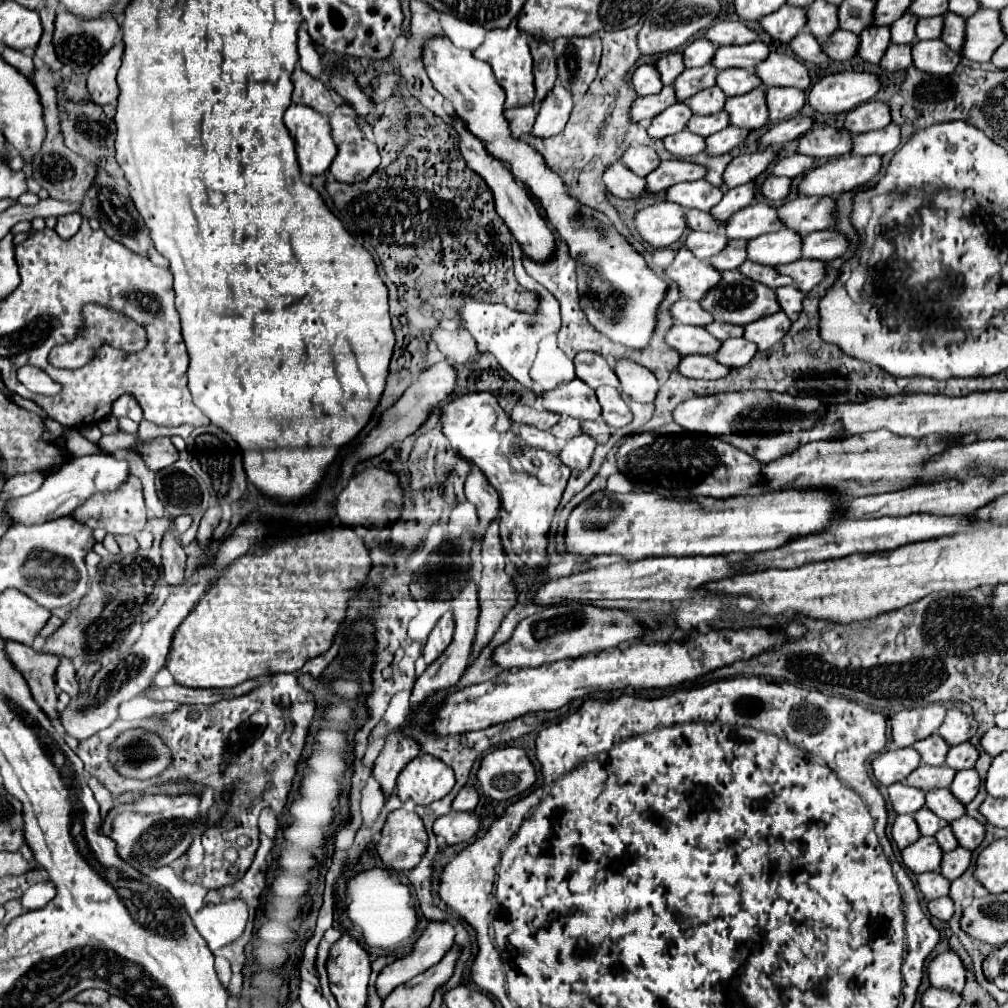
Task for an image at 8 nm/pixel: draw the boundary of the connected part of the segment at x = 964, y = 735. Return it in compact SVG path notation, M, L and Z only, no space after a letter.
M947 710L947 716L943 720L943 724L939 726L939 734L951 744L961 744L967 742L975 732L977 732L979 724L975 718L963 714L961 710Z

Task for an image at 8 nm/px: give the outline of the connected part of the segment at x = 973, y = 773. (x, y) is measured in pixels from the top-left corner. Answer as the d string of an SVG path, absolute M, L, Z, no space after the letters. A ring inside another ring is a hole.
M975 768L961 770L961 772L957 772L957 776L951 784L951 792L957 800L961 800L963 804L969 804L975 798L975 794L979 792L979 784L981 784L981 778Z

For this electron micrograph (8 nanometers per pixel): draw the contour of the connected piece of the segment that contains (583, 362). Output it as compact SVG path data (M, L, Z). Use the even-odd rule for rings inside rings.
M579 352L575 356L575 368L577 368L577 378L581 378L593 390L599 386L611 386L611 388L621 386L613 366L595 352Z

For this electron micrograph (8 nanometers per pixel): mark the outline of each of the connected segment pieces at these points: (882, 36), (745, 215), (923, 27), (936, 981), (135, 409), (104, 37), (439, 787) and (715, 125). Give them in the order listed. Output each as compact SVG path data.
M871 26L861 32L859 56L867 62L879 62L891 44L889 26Z
M755 202L743 210L739 210L739 214L733 214L727 220L727 238L743 238L743 240L751 240L757 238L761 234L769 234L769 232L777 232L783 228L783 222L777 214L777 208L765 204L765 202Z
M933 16L933 18L921 18L917 22L917 38L919 40L929 40L929 38L941 38L943 34L943 16Z
M943 952L929 964L929 982L935 988L963 992L967 982L967 972L963 968L961 958L955 952Z
M121 396L119 400L115 400L113 408L111 408L111 416L115 418L131 418L135 422L141 422L143 420L143 414L141 414L141 406L137 404L137 400L133 396Z
M59 10L55 18L53 44L57 58L63 64L69 64L75 74L87 74L113 48L117 34L119 34L119 24L115 22L111 12L105 12L99 18L81 18L67 10Z
M419 754L401 770L397 778L397 796L401 802L413 800L419 806L427 806L447 796L453 784L453 770L445 762L429 754Z
M721 110L721 112L711 114L711 116L693 116L691 122L687 124L687 130L707 138L707 136L711 136L727 126L729 126L729 114L725 110Z

